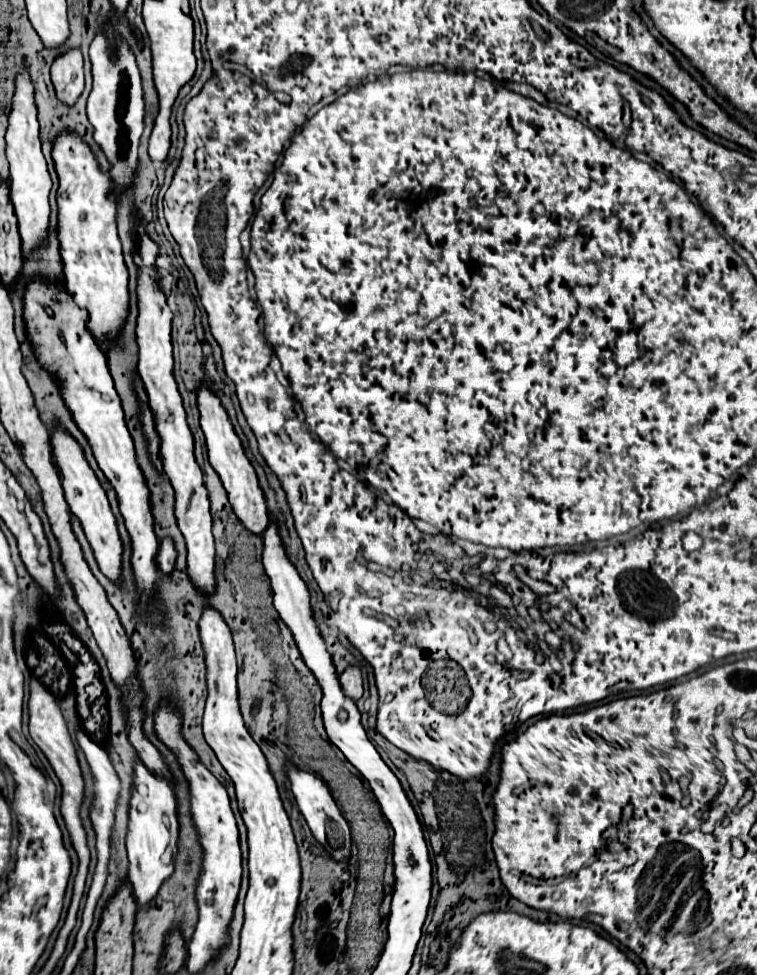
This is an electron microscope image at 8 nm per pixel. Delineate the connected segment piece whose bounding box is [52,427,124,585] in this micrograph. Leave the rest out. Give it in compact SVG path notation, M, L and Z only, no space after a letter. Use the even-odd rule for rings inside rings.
M60 427L52 433L52 447L54 447L54 463L58 463L60 471L62 471L62 487L66 491L66 501L70 505L70 511L80 519L82 529L86 533L86 539L94 551L96 563L100 567L100 571L112 581L112 583L122 583L122 539L116 527L116 519L110 511L108 499L104 489L100 487L94 471L90 469L90 465L86 463L84 455L82 455L82 447L78 447L78 443L74 443L74 439L70 439L70 435L66 435L66 431L62 431Z

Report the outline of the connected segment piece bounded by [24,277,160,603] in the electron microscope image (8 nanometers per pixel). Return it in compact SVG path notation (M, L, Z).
M32 277L26 283L24 293L24 327L28 341L32 345L32 353L38 363L54 375L64 405L68 407L76 427L88 439L94 459L110 485L114 487L120 503L120 511L126 519L128 533L132 537L132 567L138 579L140 603L146 603L150 595L154 595L154 585L160 577L160 571L154 563L158 551L158 539L154 535L154 519L150 513L148 487L144 483L144 475L136 463L134 443L124 423L122 405L118 393L114 389L114 381L108 371L108 361L92 333L86 327L88 313L80 309L68 289L54 281Z

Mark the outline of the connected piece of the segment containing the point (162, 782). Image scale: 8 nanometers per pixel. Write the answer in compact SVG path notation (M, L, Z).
M138 757L134 761L134 787L128 809L128 879L134 887L138 905L148 905L162 881L174 871L174 855L178 851L178 819L176 819L176 797L170 781L164 775L152 773Z

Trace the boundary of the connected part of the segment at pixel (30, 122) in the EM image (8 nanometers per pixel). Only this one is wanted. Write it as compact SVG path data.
M20 71L14 77L14 97L12 97L12 109L8 115L8 129L6 129L6 155L10 163L10 197L16 209L18 217L18 229L22 237L22 249L34 251L40 245L44 245L46 231L48 231L48 219L50 219L50 175L46 169L44 155L40 151L40 139L38 139L38 121L36 121L36 103L34 103L34 85L30 81L28 71Z

